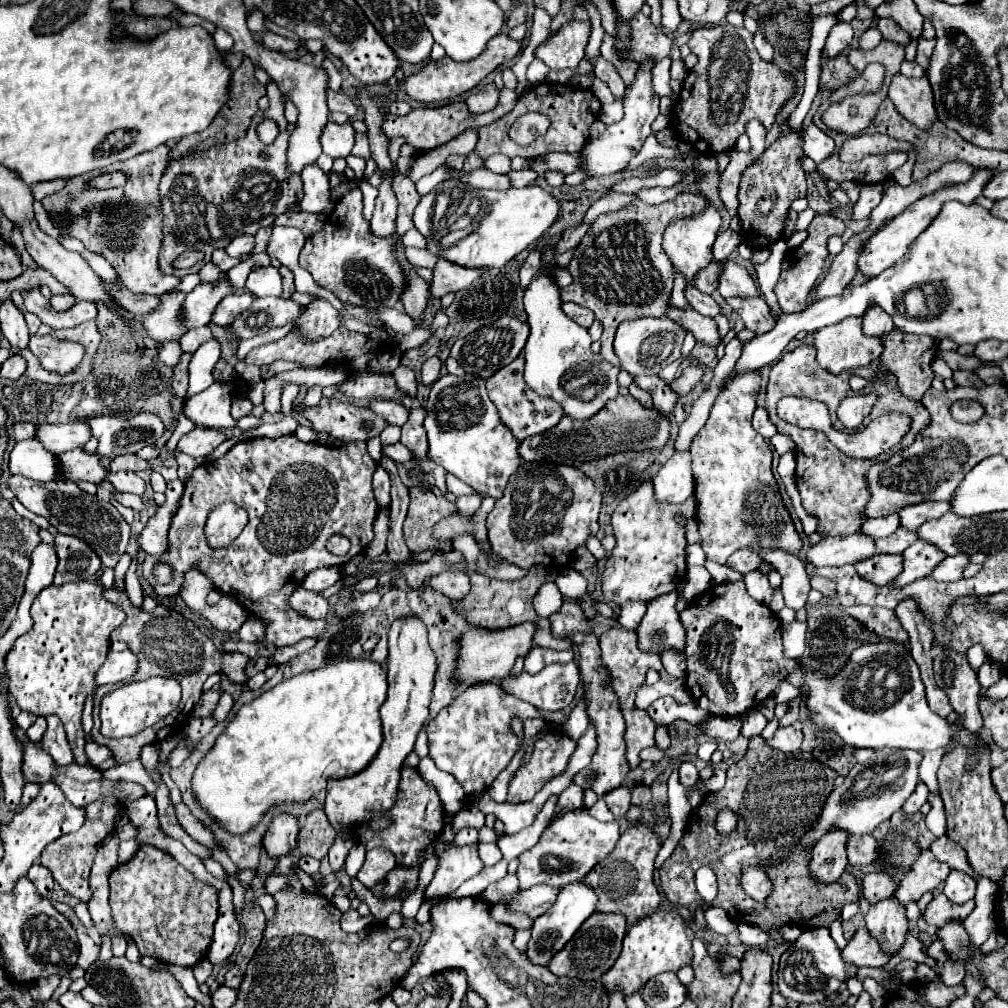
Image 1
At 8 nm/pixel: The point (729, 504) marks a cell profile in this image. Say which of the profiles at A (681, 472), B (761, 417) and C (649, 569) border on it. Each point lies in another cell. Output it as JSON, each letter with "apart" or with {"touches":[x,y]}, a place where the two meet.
{"A":{"touches":[692,470]},"B":{"touches":[754,428]},"C":{"touches":[696,504]}}

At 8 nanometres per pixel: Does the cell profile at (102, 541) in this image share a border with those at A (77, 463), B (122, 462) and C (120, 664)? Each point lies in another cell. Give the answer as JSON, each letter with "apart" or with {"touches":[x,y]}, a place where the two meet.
{"A":{"touches":[68,480]},"B":"apart","C":"apart"}

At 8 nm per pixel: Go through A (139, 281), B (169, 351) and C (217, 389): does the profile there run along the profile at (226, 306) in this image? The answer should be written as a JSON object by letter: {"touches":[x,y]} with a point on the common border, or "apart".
{"A":"apart","B":"apart","C":"apart"}

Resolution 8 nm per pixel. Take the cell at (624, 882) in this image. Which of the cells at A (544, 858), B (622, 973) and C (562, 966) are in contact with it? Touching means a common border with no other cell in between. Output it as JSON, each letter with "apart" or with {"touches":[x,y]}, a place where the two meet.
{"A":{"touches":[603,857]},"B":{"touches":[642,917]},"C":{"touches":[615,912]}}

